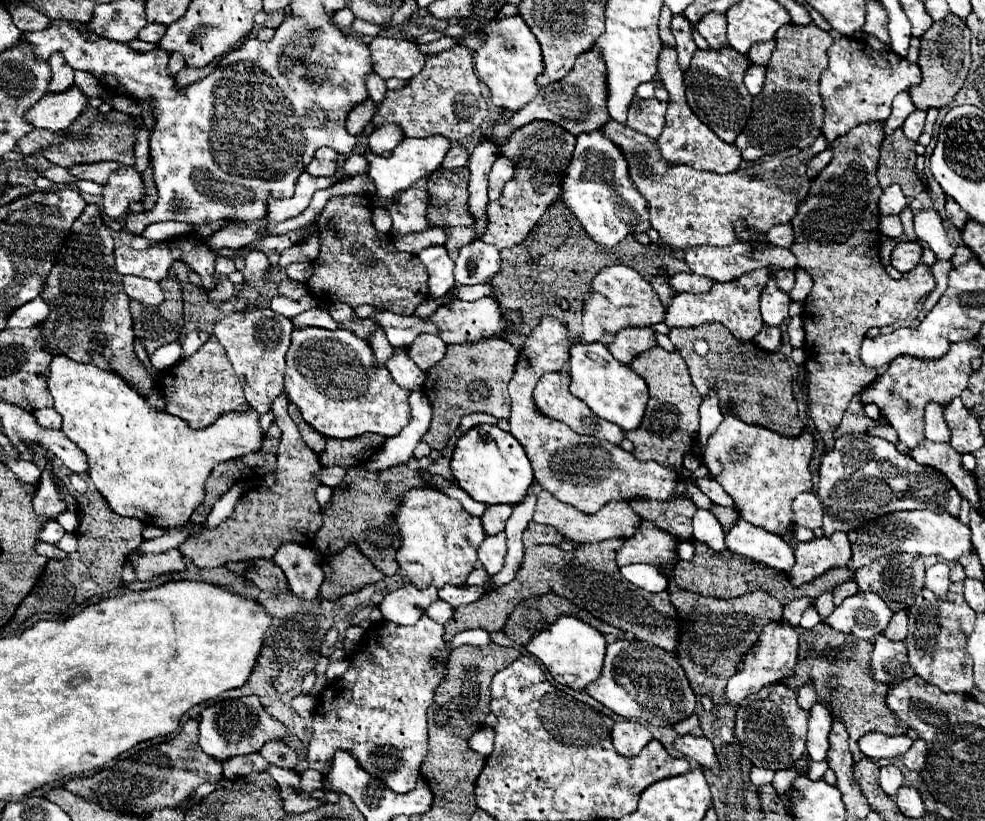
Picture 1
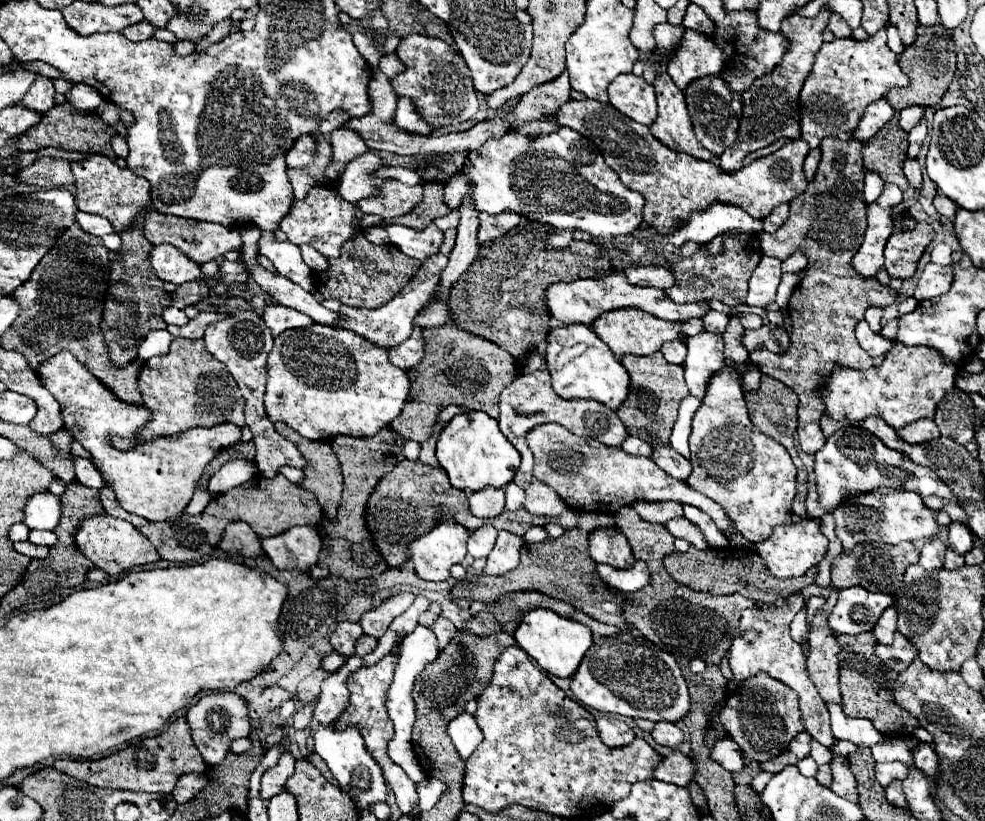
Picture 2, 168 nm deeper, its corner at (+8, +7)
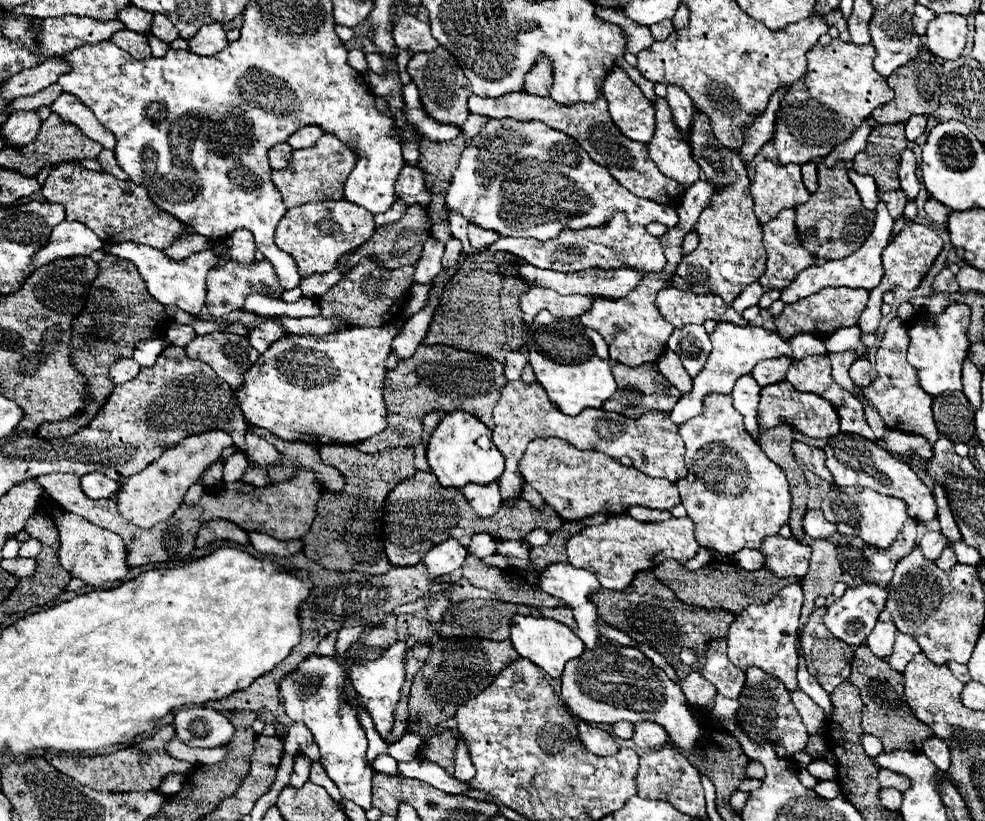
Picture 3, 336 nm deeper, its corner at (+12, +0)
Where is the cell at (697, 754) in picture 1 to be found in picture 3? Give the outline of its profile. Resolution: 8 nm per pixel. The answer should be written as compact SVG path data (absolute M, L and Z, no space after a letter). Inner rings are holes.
M639 722L633 726L633 738L631 738L639 748L649 750L667 744L667 732L653 722Z

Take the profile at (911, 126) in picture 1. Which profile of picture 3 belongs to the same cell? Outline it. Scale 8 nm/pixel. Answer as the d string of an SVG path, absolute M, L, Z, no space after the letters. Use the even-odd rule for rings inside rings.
M913 116L909 118L909 122L905 124L905 132L907 132L907 140L915 140L925 132L927 126L927 118L925 116Z

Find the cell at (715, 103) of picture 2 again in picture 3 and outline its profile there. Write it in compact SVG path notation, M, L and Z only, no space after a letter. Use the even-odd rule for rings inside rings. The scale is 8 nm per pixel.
M695 112L695 122L691 128L691 150L695 162L705 172L715 192L707 208L701 212L695 228L695 232L699 234L699 246L691 254L683 256L671 286L695 294L713 292L727 304L731 304L747 284L753 284L765 274L767 262L767 254L763 248L763 230L757 216L753 214L753 200L749 192L751 182L747 178L743 160L739 156L723 152L717 140L709 136L709 126L705 124L705 116L701 116L701 112Z

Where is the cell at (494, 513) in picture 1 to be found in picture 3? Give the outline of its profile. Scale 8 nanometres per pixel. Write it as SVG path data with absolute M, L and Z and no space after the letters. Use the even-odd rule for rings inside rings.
M497 482L493 484L467 484L465 488L461 488L461 492L465 494L465 498L469 500L469 504L473 506L473 510L479 514L479 516L493 516L497 514L499 506L501 506L501 494L499 494L499 486Z

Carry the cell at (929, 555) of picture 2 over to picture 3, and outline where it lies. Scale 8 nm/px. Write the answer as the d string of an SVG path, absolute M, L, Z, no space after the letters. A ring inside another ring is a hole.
M927 530L925 536L919 542L919 546L923 548L923 556L929 558L929 560L935 560L943 552L943 548L947 544L949 542L947 542L947 538L941 532L931 532L931 530Z

